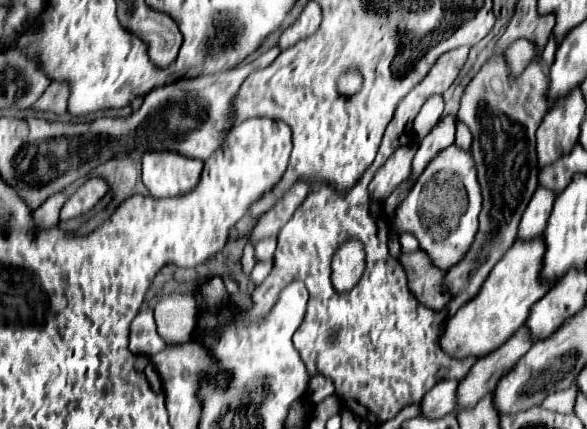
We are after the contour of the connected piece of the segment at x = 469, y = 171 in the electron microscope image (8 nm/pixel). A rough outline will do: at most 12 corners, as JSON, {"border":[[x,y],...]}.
{"border":[[440,150],[396,210],[440,270],[478,232],[470,152]]}

